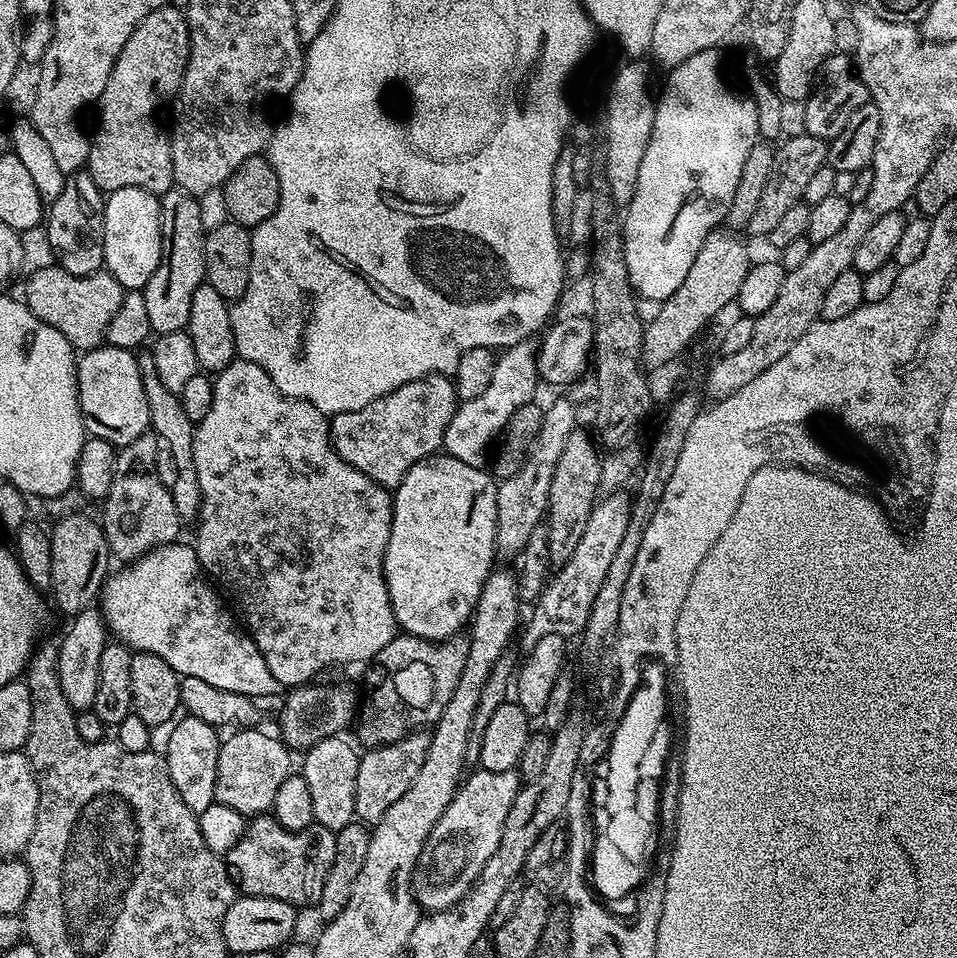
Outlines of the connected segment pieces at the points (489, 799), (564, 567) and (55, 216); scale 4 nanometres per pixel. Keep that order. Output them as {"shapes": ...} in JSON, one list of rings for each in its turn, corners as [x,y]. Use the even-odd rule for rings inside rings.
{"shapes":[[[[476,770],[476,773],[470,776],[456,789],[456,796],[450,802],[450,806],[446,806],[446,814],[438,818],[434,830],[430,830],[430,838],[426,838],[424,843],[424,852],[420,856],[414,877],[414,895],[417,904],[425,913],[446,910],[468,894],[478,874],[482,874],[482,866],[486,866],[490,854],[498,850],[498,842],[502,839],[502,826],[506,826],[506,814],[510,814],[510,806],[522,787],[520,773],[516,770],[510,772]]],[[[623,490],[603,497],[592,509],[590,518],[586,521],[586,530],[582,530],[582,538],[578,538],[578,546],[574,546],[574,554],[570,554],[566,563],[559,565],[558,571],[549,579],[548,587],[544,589],[539,600],[531,605],[532,617],[529,620],[527,617],[518,640],[522,649],[532,649],[540,638],[546,638],[546,634],[571,638],[579,637],[583,633],[598,590],[602,587],[606,570],[609,569],[610,562],[613,561],[614,554],[626,535],[631,508],[629,493]]],[[[72,174],[64,181],[62,194],[46,212],[46,231],[55,263],[75,276],[89,276],[104,268],[105,193],[87,174]]]]}

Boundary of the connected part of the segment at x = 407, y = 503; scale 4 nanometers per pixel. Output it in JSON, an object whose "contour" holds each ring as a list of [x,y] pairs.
{"contour":[[[433,454],[427,460],[419,460],[394,490],[392,529],[384,555],[384,577],[401,633],[443,642],[465,631],[482,594],[482,586],[489,572],[493,571],[492,559],[498,556],[496,485],[497,481],[484,468],[466,466],[466,462],[458,462],[458,458],[447,454]]]}

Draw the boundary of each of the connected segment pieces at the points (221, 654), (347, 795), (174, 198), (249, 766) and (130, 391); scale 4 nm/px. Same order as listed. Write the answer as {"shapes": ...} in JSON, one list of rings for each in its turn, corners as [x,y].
{"shapes":[[[[184,543],[153,548],[146,555],[121,567],[124,568],[121,572],[113,571],[104,581],[98,607],[104,614],[109,633],[119,643],[128,645],[136,652],[158,654],[158,658],[167,662],[180,677],[202,678],[202,682],[210,682],[210,686],[218,686],[218,690],[230,690],[234,694],[253,698],[272,696],[276,691],[281,691],[281,684],[276,681],[274,674],[270,674],[266,658],[262,658],[251,636],[238,623],[237,617],[227,607],[224,609],[220,605],[221,593],[206,579],[195,547],[191,543]]],[[[340,734],[327,736],[322,738],[322,742],[318,742],[313,748],[303,753],[302,775],[306,778],[306,784],[310,786],[310,798],[314,801],[316,824],[322,828],[329,828],[335,833],[340,832],[342,826],[350,826],[357,819],[356,787],[361,753],[355,752],[343,740],[344,738]]],[[[172,187],[159,197],[160,202],[160,238],[166,242],[158,266],[143,288],[146,298],[146,311],[150,317],[153,333],[183,332],[190,318],[190,302],[194,290],[205,283],[204,278],[204,238],[206,223],[201,201],[181,188]]],[[[253,726],[233,731],[233,736],[221,743],[218,754],[216,803],[230,806],[230,810],[238,810],[246,818],[267,813],[274,802],[274,794],[278,794],[278,786],[282,786],[293,771],[293,753],[288,745],[283,739],[260,730]]],[[[101,346],[91,348],[79,357],[76,365],[80,413],[89,437],[97,436],[119,450],[145,435],[150,428],[150,406],[146,406],[146,390],[142,390],[142,374],[136,356],[129,349]]]]}

